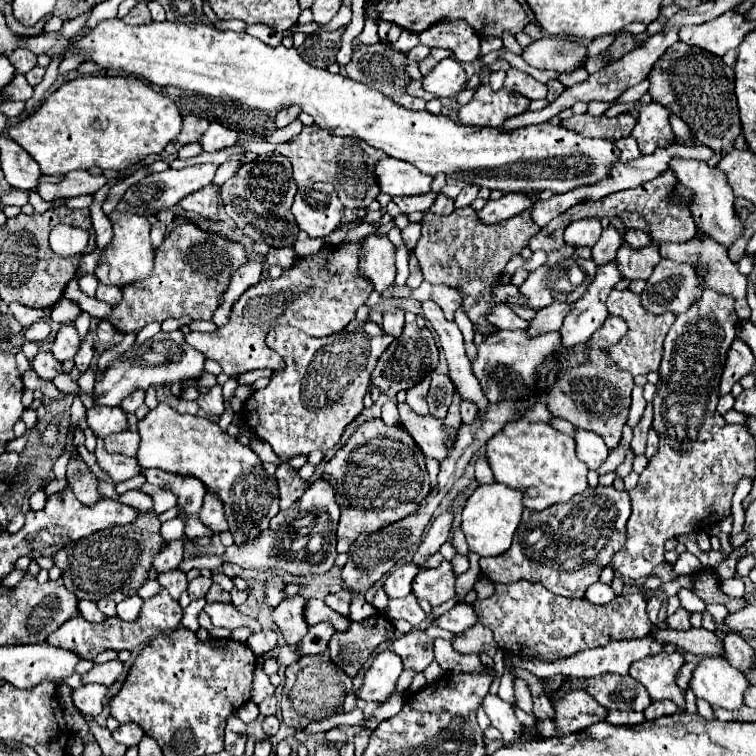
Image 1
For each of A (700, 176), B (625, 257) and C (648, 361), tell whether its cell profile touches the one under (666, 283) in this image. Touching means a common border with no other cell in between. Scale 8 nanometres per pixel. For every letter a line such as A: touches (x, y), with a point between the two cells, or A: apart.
A: apart
B: touches (653, 269)
C: touches (652, 311)

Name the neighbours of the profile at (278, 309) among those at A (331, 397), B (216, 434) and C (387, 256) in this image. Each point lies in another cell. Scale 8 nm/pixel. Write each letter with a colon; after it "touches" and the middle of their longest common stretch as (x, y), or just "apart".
A: touches (301, 331)
B: apart
C: touches (359, 268)

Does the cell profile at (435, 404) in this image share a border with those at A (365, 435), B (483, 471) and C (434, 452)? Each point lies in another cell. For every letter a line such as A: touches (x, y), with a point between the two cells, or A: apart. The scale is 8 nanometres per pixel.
A: apart
B: apart
C: touches (436, 417)

